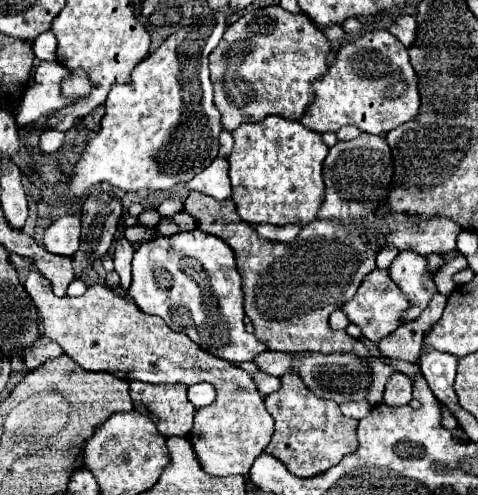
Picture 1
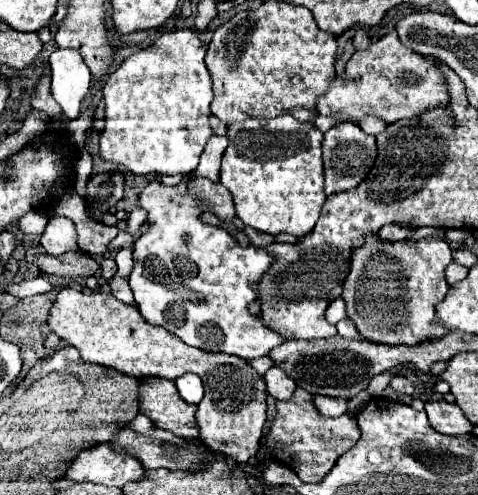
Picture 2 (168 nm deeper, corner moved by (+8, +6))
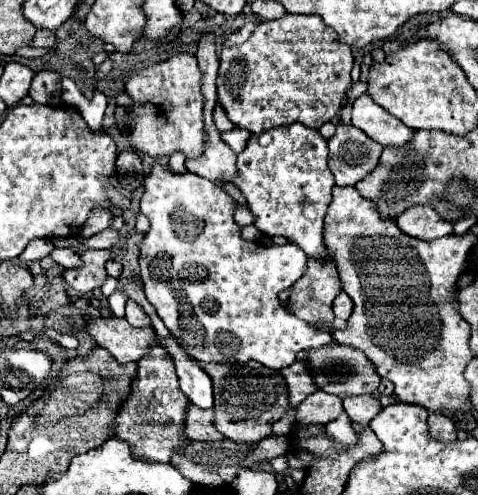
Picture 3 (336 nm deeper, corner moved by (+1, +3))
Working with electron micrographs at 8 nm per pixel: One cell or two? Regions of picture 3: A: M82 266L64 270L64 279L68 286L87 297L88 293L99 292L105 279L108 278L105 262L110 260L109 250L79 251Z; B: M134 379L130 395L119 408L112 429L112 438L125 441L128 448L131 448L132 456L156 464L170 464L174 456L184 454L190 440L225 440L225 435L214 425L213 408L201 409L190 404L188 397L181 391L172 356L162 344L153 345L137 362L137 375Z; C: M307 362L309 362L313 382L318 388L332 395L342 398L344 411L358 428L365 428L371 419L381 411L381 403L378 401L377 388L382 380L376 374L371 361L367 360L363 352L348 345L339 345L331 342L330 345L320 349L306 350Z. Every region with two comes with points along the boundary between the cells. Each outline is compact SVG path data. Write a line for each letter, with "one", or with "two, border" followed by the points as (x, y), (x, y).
A: one
B: two, border (189, 403), (185, 409), (183, 428), (189, 440)
C: two, border (376, 394), (366, 393), (341, 397)

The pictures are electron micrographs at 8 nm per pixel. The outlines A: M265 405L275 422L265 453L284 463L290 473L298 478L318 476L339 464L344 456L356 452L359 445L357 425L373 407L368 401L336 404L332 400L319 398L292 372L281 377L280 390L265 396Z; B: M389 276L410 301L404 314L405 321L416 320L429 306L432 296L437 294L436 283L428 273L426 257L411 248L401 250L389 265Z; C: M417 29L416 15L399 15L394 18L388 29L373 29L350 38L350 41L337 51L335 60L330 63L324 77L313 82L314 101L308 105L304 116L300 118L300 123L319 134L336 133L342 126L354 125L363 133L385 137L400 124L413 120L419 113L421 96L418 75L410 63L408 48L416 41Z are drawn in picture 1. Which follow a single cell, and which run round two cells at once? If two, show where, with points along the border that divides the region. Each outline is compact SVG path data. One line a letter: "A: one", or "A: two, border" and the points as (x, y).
A: two, border (339, 404), (339, 410), (342, 413), (358, 421)
B: one
C: two, border (386, 29), (397, 39), (407, 49)

